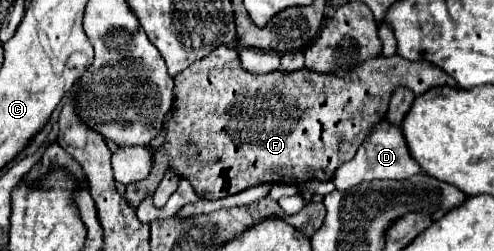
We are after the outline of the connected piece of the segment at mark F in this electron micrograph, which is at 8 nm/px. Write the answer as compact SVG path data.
M226 45L214 49L178 73L174 77L174 85L176 111L172 113L172 119L166 121L168 135L164 147L154 153L156 157L148 177L126 187L126 199L132 207L138 207L146 195L154 193L168 165L180 177L186 177L192 183L196 195L202 199L222 199L260 183L298 185L312 179L330 181L336 169L356 155L360 141L364 141L372 125L386 113L394 87L410 87L416 95L440 85L458 87L458 83L440 67L430 65L428 61L408 61L400 55L366 61L364 65L352 69L348 77L324 77L322 73L312 73L308 69L298 69L294 73L274 71L254 75L240 67L238 51Z

